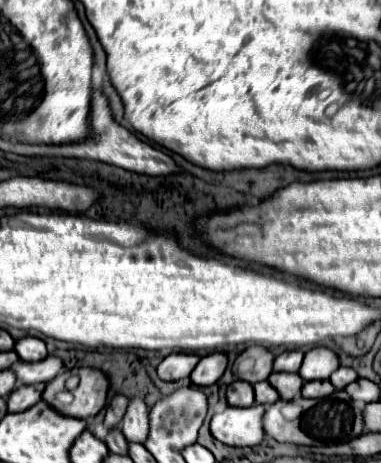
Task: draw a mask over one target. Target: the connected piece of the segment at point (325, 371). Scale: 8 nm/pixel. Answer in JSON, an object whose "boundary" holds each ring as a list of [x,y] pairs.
{"boundary":[[[314,347],[304,355],[304,363],[300,367],[300,377],[304,381],[312,379],[328,379],[340,367],[338,355],[328,347]]]}

